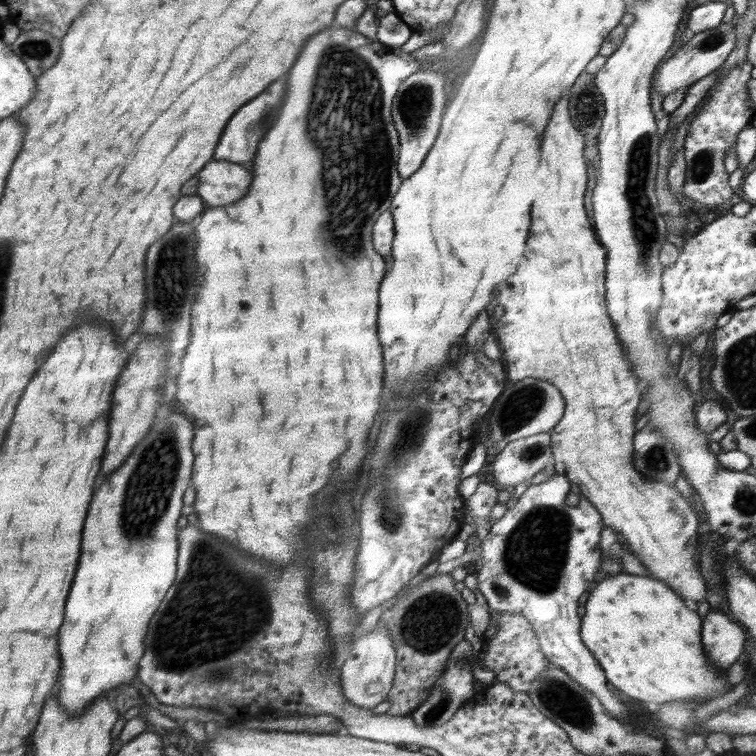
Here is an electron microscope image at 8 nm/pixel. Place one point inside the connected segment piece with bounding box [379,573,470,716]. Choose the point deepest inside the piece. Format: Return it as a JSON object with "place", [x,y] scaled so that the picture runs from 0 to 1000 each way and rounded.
{"place":[563,824]}

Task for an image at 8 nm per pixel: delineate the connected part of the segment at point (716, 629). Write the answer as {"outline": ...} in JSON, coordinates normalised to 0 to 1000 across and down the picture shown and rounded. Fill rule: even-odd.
{"outline":[[[939,806],[929,824],[929,852],[937,860],[937,870],[947,882],[962,888],[984,864],[991,844],[987,831],[963,816],[952,806]]]}

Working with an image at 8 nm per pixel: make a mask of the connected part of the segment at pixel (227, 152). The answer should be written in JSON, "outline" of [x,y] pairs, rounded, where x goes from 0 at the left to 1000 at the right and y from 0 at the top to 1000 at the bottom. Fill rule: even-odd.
{"outline":[[[368,103],[360,114],[354,114],[354,119],[349,119],[349,124],[344,124],[341,130],[333,130],[333,135],[328,135],[325,140],[320,140],[302,161],[302,167],[296,169],[296,177],[288,188],[288,196],[283,201],[283,212],[302,212],[312,217],[333,216],[331,212],[339,209],[341,201],[341,190],[352,175],[360,169],[360,164],[365,161],[373,140],[376,140],[376,130],[378,130],[378,106]]]}

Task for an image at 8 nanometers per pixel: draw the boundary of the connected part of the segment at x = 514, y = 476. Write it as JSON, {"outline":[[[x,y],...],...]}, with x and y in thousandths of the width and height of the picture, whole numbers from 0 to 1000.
{"outline":[[[714,571],[672,586],[649,610],[656,643],[668,647],[704,634],[730,611],[730,586],[725,571]]]}

